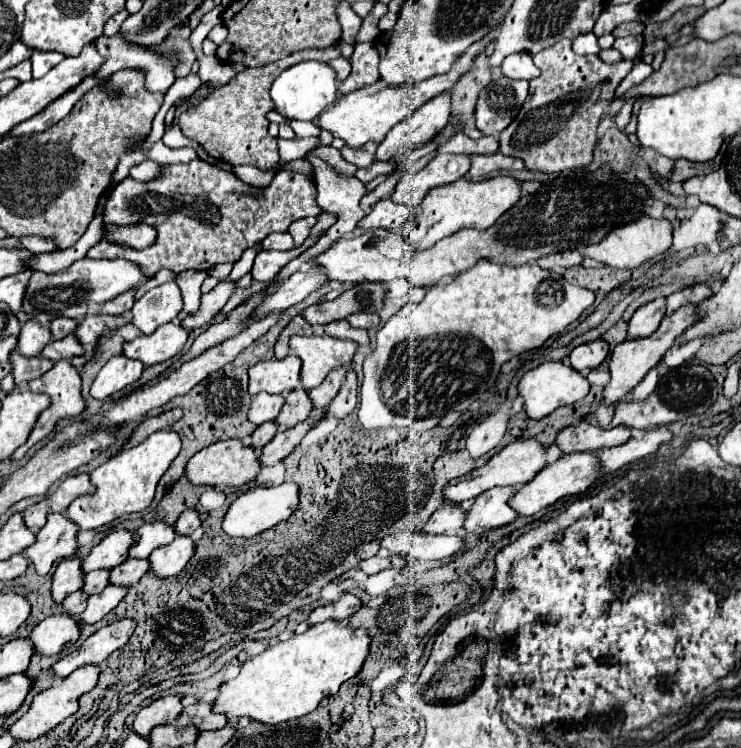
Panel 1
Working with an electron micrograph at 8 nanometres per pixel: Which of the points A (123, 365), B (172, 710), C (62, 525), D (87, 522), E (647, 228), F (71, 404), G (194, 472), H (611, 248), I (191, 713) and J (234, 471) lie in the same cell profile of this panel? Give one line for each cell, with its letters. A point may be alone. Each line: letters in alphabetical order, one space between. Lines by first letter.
A
B
C
D
E H
F
G J
I

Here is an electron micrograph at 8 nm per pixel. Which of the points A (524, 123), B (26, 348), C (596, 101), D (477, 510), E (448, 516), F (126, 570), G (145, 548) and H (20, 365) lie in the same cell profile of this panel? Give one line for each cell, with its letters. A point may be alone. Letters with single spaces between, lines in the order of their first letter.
A C
B
D
E
F
G
H

